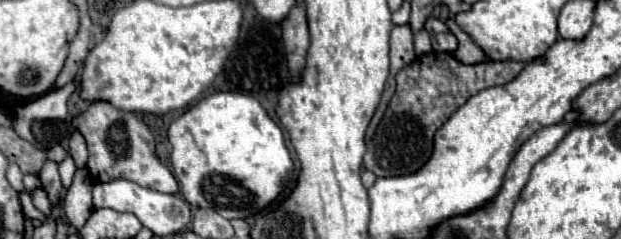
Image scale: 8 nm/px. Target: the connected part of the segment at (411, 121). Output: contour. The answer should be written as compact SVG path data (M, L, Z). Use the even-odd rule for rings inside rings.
M428 52L418 56L412 64L404 66L396 76L396 92L390 106L378 124L378 130L368 144L364 166L378 178L406 176L418 172L432 156L434 134L442 124L474 94L490 86L502 86L512 82L524 64L520 62L480 62L464 66L452 54Z

